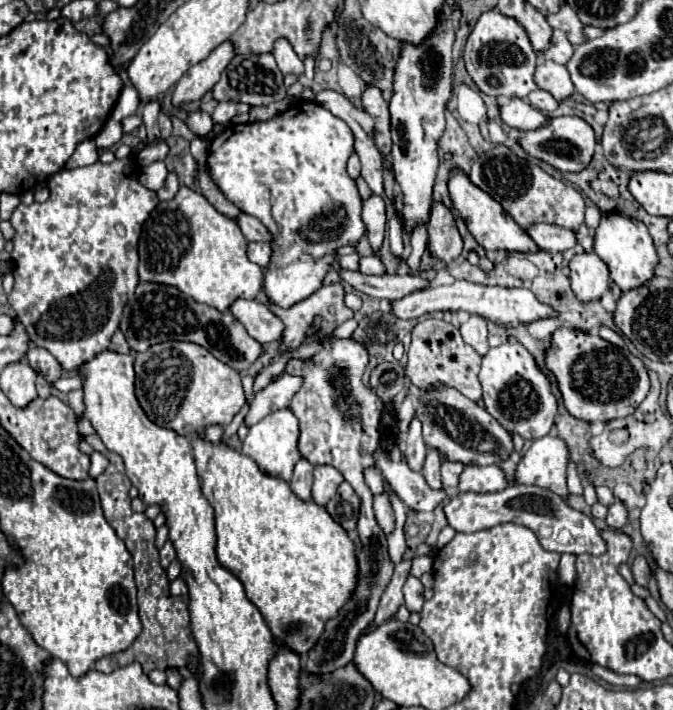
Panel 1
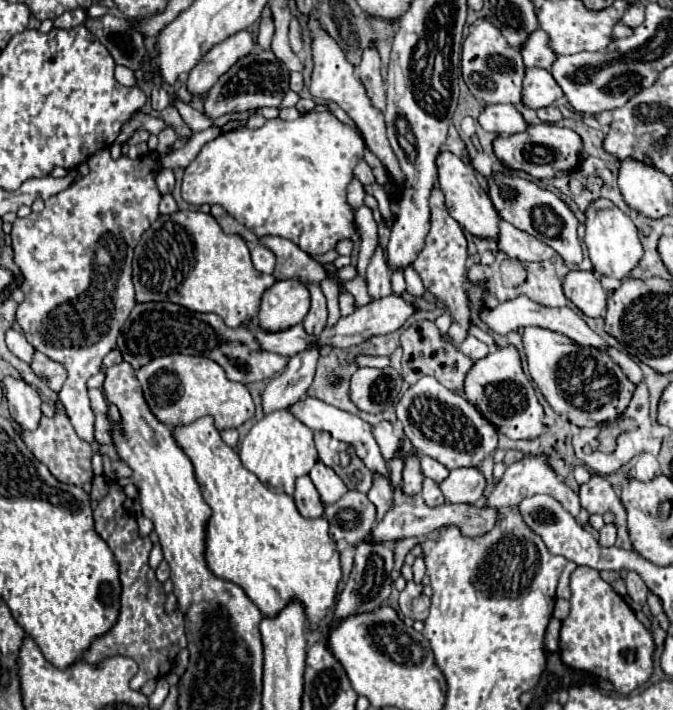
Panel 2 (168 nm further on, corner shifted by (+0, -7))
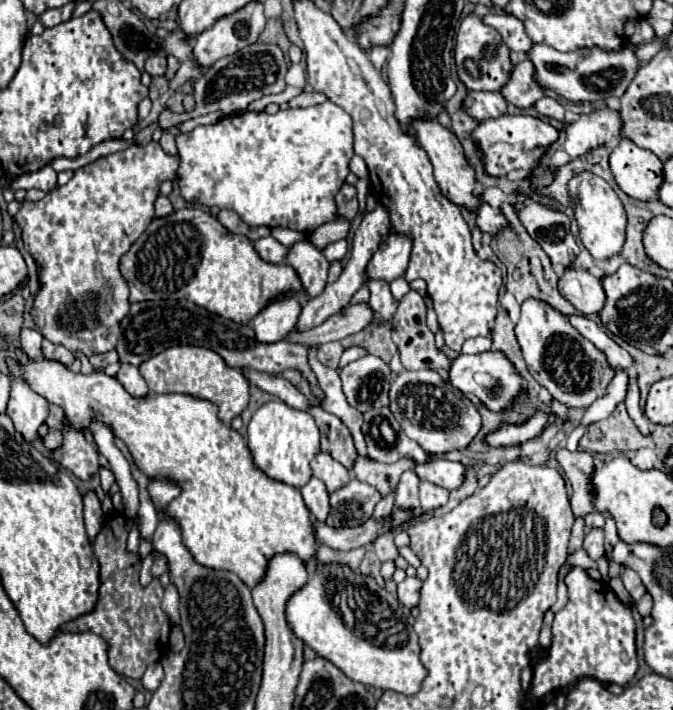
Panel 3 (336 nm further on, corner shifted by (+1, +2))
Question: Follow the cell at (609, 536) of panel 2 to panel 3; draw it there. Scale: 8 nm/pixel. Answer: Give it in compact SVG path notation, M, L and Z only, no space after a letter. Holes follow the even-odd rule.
M601 528L589 530L587 536L585 536L585 542L583 542L583 548L587 550L591 560L599 560L605 554L605 550L603 550L603 530Z

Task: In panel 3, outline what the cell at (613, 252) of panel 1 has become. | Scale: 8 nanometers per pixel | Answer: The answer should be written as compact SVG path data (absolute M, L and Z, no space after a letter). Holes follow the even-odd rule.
M579 172L567 184L569 196L575 202L575 220L579 224L579 236L583 246L591 252L593 258L609 258L621 252L625 240L625 208L615 194L615 190L593 172Z

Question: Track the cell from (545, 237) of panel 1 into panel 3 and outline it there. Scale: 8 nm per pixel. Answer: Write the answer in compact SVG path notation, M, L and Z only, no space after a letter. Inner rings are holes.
M481 204L477 210L477 228L481 232L489 232L491 236L495 236L501 228L505 228L505 218L501 214L499 208L491 208L489 204Z

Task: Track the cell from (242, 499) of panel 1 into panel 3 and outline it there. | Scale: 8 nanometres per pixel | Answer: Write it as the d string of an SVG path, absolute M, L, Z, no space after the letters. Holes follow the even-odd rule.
M5 358L5 362L9 372L25 380L33 392L47 398L47 402L61 406L75 430L87 432L91 420L101 420L119 440L125 442L133 464L149 480L169 480L181 488L181 494L169 502L163 512L179 524L183 544L197 564L213 570L235 572L249 588L253 588L253 584L257 584L257 580L261 580L265 574L269 556L275 556L277 552L295 552L305 562L315 556L313 522L299 490L269 478L255 466L243 436L217 418L217 406L213 402L177 392L135 398L119 384L117 378L107 376L103 370L95 370L93 374L75 374L69 370L69 366L47 358L27 362Z

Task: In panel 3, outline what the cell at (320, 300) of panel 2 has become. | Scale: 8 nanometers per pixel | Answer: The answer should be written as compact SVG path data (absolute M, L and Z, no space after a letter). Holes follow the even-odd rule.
M309 238L299 240L291 246L291 250L285 256L285 264L289 264L297 270L303 288L307 292L307 298L318 296L327 284L327 270L329 262L321 252L309 242Z

